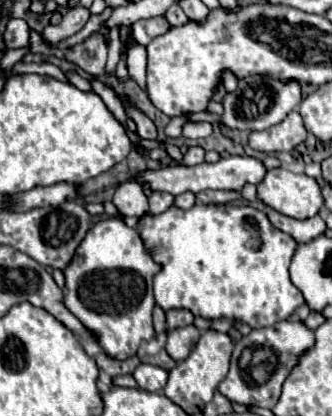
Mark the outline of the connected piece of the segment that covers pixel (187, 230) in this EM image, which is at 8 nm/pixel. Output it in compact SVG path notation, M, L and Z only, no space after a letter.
M195 203L183 211L175 205L161 215L145 215L141 223L141 237L153 245L155 259L163 269L155 275L155 301L163 311L187 309L195 317L209 321L229 319L233 325L245 323L251 329L269 327L291 317L303 303L303 295L289 279L289 265L295 253L295 239L275 229L263 211L249 205L205 205Z

